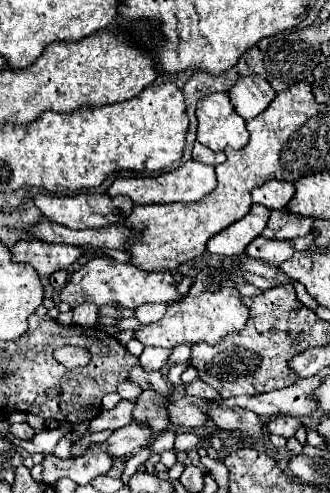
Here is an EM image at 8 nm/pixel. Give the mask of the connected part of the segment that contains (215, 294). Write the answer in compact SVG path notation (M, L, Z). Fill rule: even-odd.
M203 266L185 300L169 304L165 316L159 322L153 322L149 326L143 326L135 332L135 338L141 340L145 346L163 346L163 348L175 348L183 342L207 342L215 344L215 340L221 340L229 332L241 330L249 318L249 308L245 308L241 294L235 284L235 274L239 274L237 268L213 268L213 266Z

